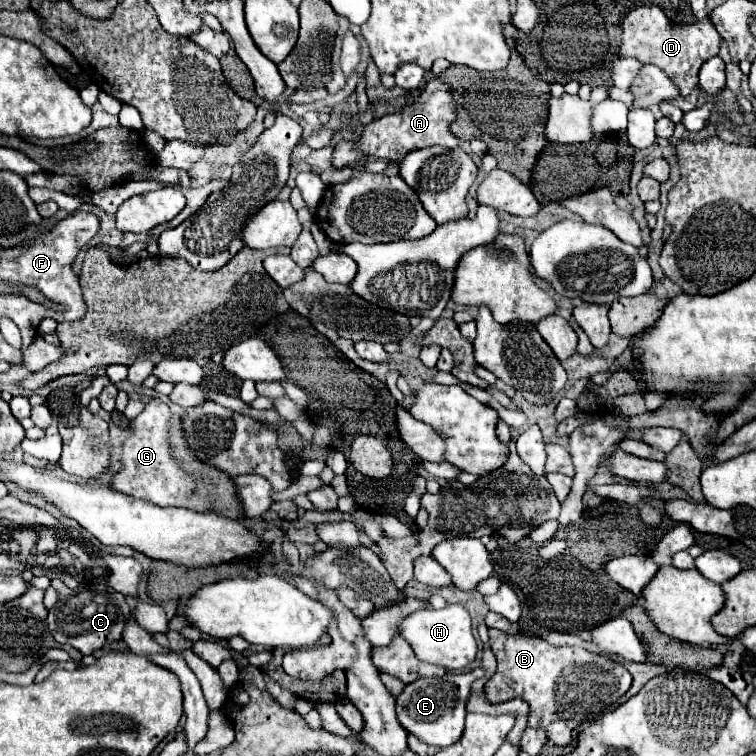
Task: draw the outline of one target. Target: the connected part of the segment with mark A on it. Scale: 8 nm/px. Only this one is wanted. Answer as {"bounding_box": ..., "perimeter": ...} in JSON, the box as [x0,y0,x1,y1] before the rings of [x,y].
{"bounding_box":[332,77,458,169],"perimeter":[[[434,77],[424,85],[422,93],[412,103],[404,105],[402,111],[368,123],[358,141],[352,141],[352,139],[350,141],[346,141],[346,139],[340,141],[334,147],[332,165],[336,169],[348,167],[358,159],[360,151],[364,155],[370,155],[370,157],[376,157],[376,159],[386,159],[386,161],[398,161],[400,163],[404,159],[404,155],[412,149],[430,147],[430,145],[444,145],[444,147],[452,149],[452,147],[458,145],[458,139],[450,131],[450,125],[454,121],[456,121],[456,103],[454,103],[454,97],[452,97],[452,89],[450,89],[448,83],[442,83],[438,77]]]}

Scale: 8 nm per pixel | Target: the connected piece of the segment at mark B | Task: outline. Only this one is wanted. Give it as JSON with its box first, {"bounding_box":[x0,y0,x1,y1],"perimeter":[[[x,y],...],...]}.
{"bounding_box":[484,629,632,745],"perimeter":[[[488,629],[488,633],[490,633],[490,647],[498,659],[496,675],[484,685],[488,701],[504,703],[504,701],[510,701],[516,697],[524,699],[530,705],[528,725],[542,727],[546,731],[548,739],[554,741],[554,745],[568,745],[572,739],[572,729],[610,711],[614,707],[614,703],[618,701],[618,697],[622,697],[632,685],[632,675],[624,669],[624,665],[612,661],[610,657],[590,653],[584,647],[552,647],[540,637],[508,635],[498,629]]]}

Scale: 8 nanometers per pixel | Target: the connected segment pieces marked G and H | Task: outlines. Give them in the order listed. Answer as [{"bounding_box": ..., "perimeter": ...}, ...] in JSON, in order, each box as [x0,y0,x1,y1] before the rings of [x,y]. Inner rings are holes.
[{"bounding_box":[114,399,212,511],"perimeter":[[[160,399],[146,403],[144,411],[132,421],[132,435],[124,443],[124,469],[114,477],[114,489],[126,495],[148,499],[156,505],[186,507],[192,511],[212,511],[212,503],[206,493],[206,485],[200,479],[192,479],[170,455],[168,447],[168,419],[170,409]]]},{"bounding_box":[398,605,478,669],"perimeter":[[[446,605],[444,609],[428,607],[424,611],[416,611],[398,625],[398,633],[410,643],[420,661],[440,665],[444,669],[464,669],[476,659],[478,653],[476,639],[472,635],[470,615],[460,605]]]}]

